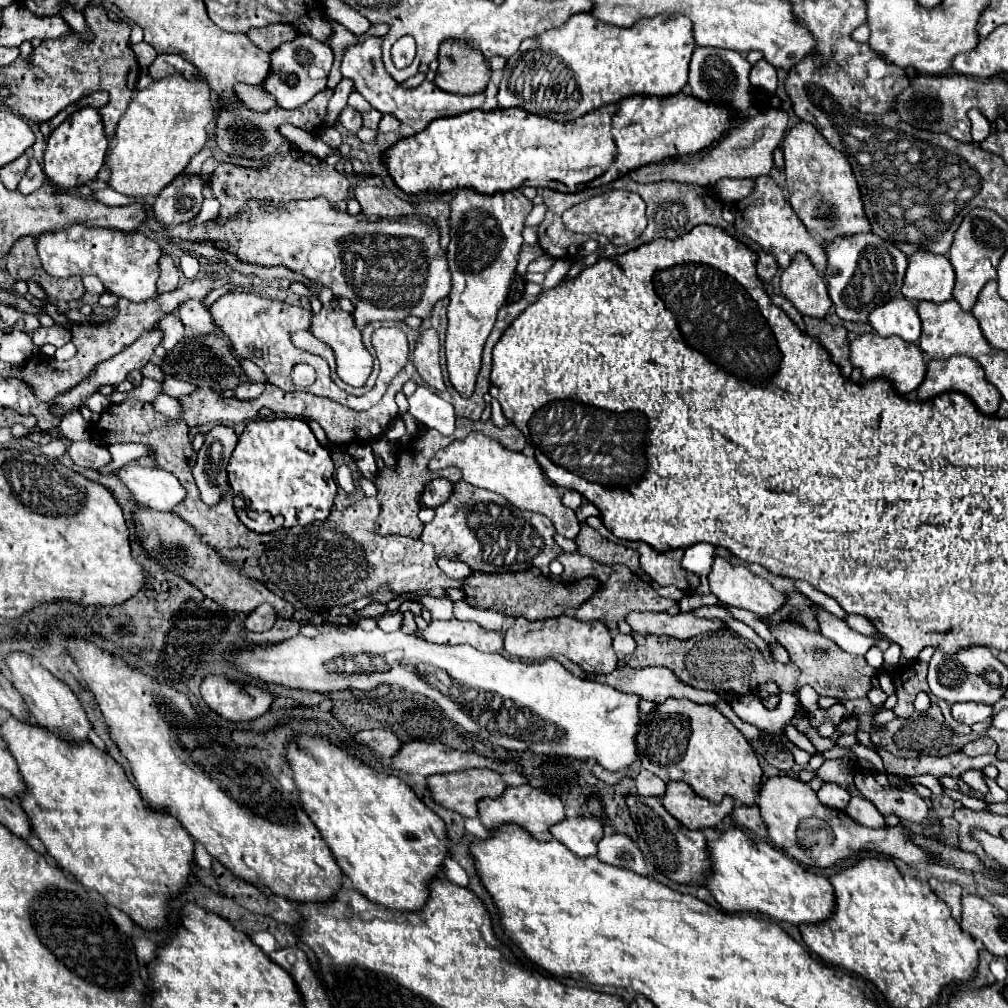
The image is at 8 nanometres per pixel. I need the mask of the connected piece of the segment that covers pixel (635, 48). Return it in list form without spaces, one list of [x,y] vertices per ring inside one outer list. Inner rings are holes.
[[[586,12],[574,14],[562,28],[524,40],[520,50],[508,58],[498,90],[498,104],[502,108],[522,108],[530,114],[556,122],[572,122],[592,110],[606,104],[616,104],[628,96],[674,96],[688,82],[688,62],[694,48],[696,44],[690,32],[690,20],[682,14],[638,18],[638,22],[630,28],[602,24]]]

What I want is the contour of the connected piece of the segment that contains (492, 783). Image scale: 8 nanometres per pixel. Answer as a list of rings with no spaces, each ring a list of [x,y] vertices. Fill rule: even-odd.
[[[486,768],[452,774],[434,774],[426,778],[426,784],[436,804],[470,818],[478,814],[476,802],[480,798],[496,798],[506,788],[502,776]]]

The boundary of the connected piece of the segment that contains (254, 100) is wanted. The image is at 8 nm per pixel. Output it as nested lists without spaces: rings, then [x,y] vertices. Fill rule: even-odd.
[[[238,83],[234,89],[248,107],[252,108],[253,105],[256,112],[264,113],[277,105],[275,98],[261,88]]]

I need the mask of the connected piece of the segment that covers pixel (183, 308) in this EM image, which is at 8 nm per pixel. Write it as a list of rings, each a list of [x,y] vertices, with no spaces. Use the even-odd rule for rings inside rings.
[[[186,300],[186,302],[182,302],[178,306],[178,316],[184,322],[184,326],[192,328],[192,332],[206,334],[206,332],[216,330],[208,308],[202,302],[198,302],[198,300]]]

